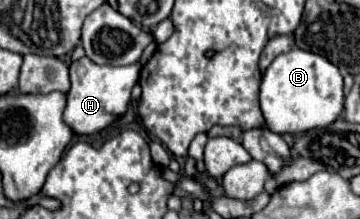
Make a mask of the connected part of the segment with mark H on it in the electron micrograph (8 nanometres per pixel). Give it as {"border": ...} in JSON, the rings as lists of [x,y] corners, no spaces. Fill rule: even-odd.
{"border":[[[81,57],[77,61],[71,61],[71,89],[67,93],[67,107],[65,107],[65,121],[71,125],[75,133],[91,135],[115,121],[115,117],[123,115],[127,111],[127,105],[131,101],[131,89],[139,81],[141,65],[97,65],[89,57]]]}

